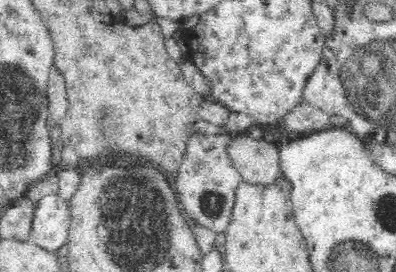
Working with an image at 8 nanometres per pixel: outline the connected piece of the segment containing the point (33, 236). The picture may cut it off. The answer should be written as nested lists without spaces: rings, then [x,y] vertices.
[[[58,194],[41,196],[34,204],[29,240],[55,252],[66,243],[69,219],[67,200]]]

